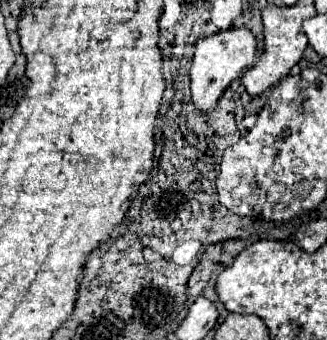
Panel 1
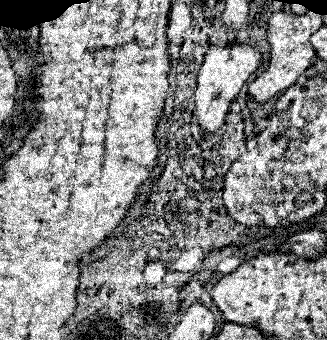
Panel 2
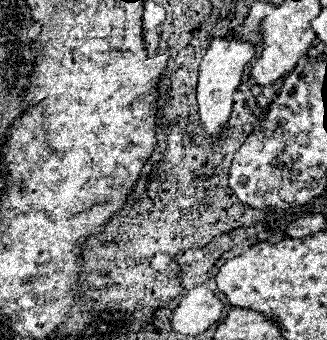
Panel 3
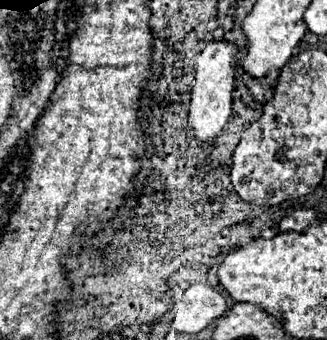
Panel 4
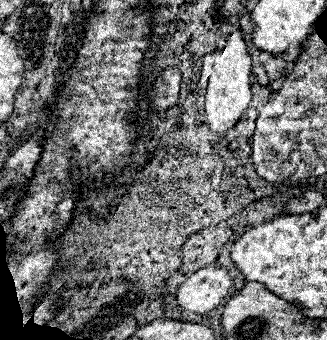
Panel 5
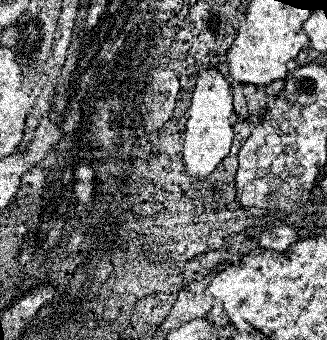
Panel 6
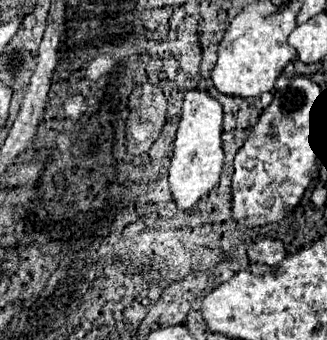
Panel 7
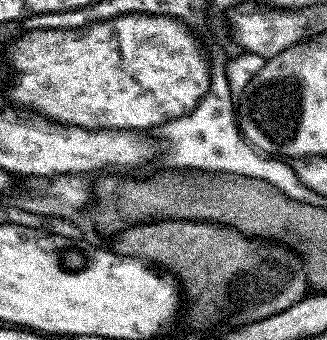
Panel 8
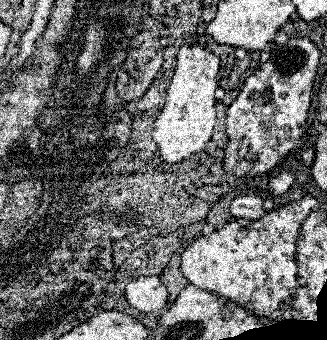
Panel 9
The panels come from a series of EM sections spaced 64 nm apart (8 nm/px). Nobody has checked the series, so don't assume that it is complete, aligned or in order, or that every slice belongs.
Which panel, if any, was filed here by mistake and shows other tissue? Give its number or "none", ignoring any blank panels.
8

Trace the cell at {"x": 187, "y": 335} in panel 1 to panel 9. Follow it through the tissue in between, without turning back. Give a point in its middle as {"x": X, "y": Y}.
{"x": 148, "y": 294}

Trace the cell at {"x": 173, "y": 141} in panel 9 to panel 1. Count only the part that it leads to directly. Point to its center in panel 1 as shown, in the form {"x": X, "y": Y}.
{"x": 219, "y": 59}

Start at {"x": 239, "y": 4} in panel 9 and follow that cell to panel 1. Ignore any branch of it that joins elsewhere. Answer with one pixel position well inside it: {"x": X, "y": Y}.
{"x": 285, "y": 42}

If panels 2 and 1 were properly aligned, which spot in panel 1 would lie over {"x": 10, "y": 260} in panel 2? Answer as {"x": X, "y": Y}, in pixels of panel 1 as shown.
{"x": 10, "y": 225}

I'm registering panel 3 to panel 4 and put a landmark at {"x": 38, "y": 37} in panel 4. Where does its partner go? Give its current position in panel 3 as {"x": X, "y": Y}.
{"x": 26, "y": 22}

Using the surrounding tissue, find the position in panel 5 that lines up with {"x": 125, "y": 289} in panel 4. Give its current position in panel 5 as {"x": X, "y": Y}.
{"x": 144, "y": 248}

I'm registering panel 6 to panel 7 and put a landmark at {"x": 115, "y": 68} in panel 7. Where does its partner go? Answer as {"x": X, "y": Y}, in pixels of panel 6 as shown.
{"x": 128, "y": 48}

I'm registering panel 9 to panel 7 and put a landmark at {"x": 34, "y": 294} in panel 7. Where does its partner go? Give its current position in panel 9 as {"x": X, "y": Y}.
{"x": 17, "y": 231}

